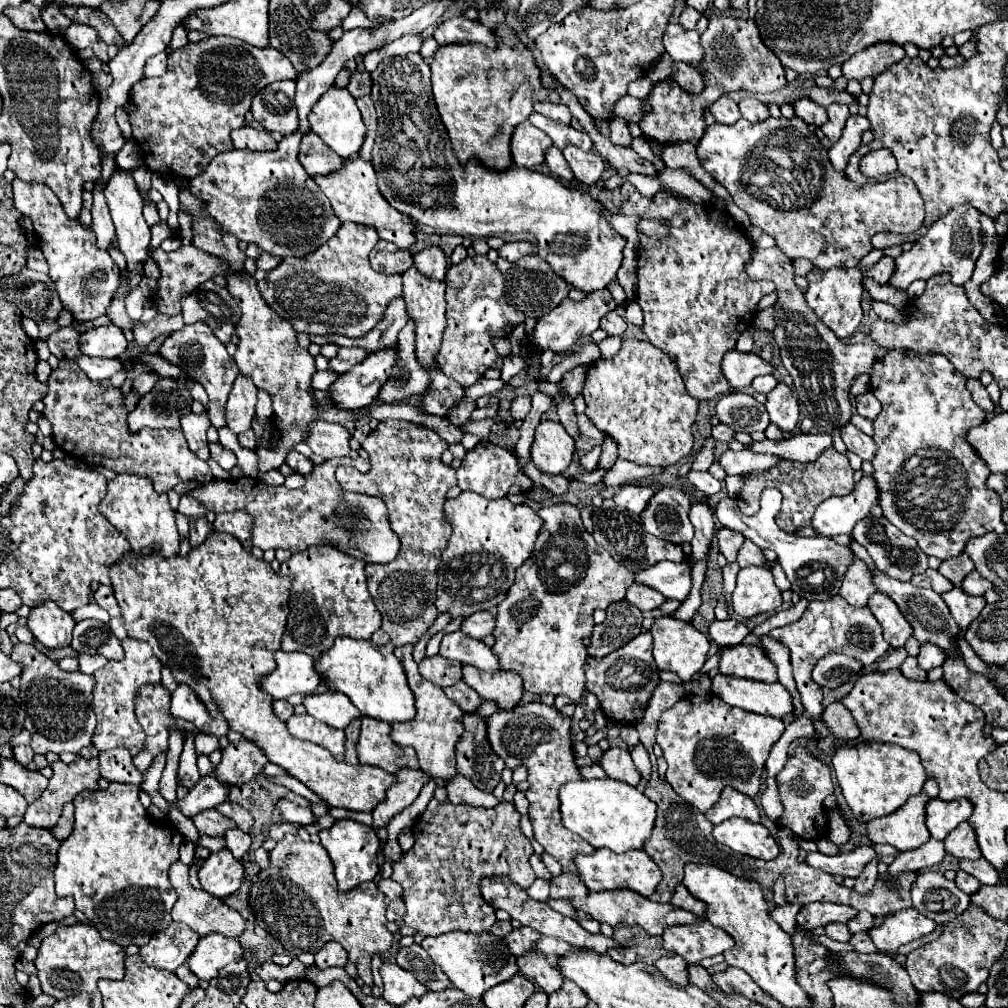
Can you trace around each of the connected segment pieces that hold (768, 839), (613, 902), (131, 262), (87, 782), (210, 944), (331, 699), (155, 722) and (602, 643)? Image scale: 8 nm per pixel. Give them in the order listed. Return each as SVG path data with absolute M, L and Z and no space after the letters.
M728 819L714 827L714 839L736 853L772 861L782 849L770 831L762 823L750 823L744 819Z
M616 889L612 893L590 893L586 899L576 899L572 901L574 909L584 911L586 915L590 915L592 919L596 919L598 923L608 923L612 927L618 925L640 925L648 935L662 935L666 925L690 925L692 921L696 923L700 917L686 911L686 909L678 909L670 903L656 903L650 901L646 897L640 897L638 893L632 893L630 889Z
M116 167L104 187L104 195L106 195L106 203L116 227L116 239L118 239L118 247L120 251L126 255L128 261L128 271L130 271L130 287L138 285L142 279L142 267L140 261L144 261L148 257L148 245L150 245L150 227L146 225L144 217L142 217L142 195L136 187L136 181L132 177L130 171L124 171L120 167Z
M76 759L74 763L62 763L62 761L54 761L50 765L54 769L54 775L48 781L46 791L28 805L26 813L24 813L24 823L30 827L38 827L41 829L52 829L60 815L62 815L62 807L66 803L70 803L80 791L94 791L98 789L98 779L100 779L100 771L98 771L98 759Z
M210 933L200 937L196 951L190 957L190 969L198 979L210 981L216 977L216 971L226 967L232 961L240 961L244 955L244 949L238 939L224 937L220 933Z
M326 691L320 695L310 695L302 701L302 705L308 709L308 713L314 719L334 729L346 729L354 719L362 719L362 713L340 691Z
M146 685L140 689L140 697L136 701L136 715L144 733L148 735L146 749L133 757L136 768L144 772L152 765L154 757L160 751L168 749L168 727L174 727L172 715L168 713L170 693L162 685Z
M626 601L610 605L606 615L604 623L594 625L594 633L590 637L592 643L588 645L588 655L596 659L624 647L642 631L642 613Z

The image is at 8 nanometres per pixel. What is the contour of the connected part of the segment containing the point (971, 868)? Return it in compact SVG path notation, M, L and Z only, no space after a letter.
M976 859L976 861L960 861L960 867L974 875L982 885L1000 885L1004 883L1004 877L1000 875L1000 871L996 871L996 867L992 867L986 859Z

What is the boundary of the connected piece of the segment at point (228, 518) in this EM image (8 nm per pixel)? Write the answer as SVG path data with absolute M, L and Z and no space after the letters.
M244 511L220 513L220 515L216 515L214 529L216 529L218 533L228 533L228 535L236 537L246 551L252 549L252 543L250 543L252 517L248 517L248 513L244 513Z

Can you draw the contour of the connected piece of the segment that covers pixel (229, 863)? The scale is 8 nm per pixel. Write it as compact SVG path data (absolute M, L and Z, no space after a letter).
M228 849L212 853L198 871L202 889L218 899L224 899L238 891L242 885L242 877L244 867L238 859L232 857L232 853L228 853Z

